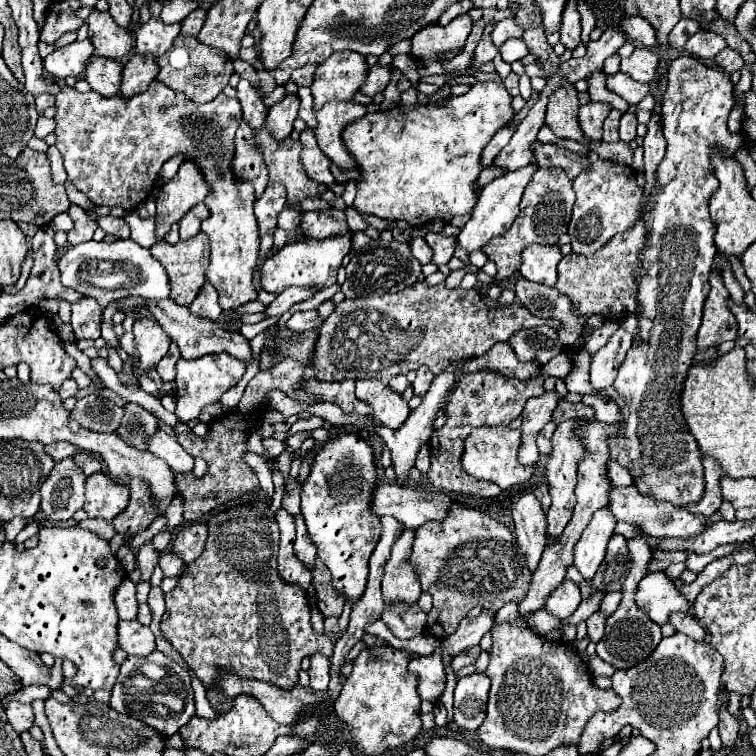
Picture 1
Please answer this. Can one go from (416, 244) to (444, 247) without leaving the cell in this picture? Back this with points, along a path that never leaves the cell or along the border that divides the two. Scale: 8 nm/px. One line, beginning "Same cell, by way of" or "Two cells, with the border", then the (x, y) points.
Two cells, with the border (424, 237), (426, 239), (426, 242), (430, 245), (430, 248), (432, 248), (433, 256), (431, 261)

